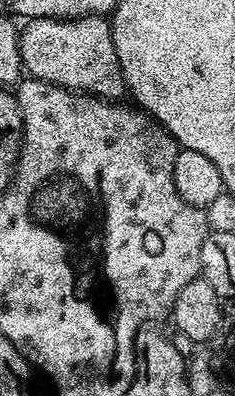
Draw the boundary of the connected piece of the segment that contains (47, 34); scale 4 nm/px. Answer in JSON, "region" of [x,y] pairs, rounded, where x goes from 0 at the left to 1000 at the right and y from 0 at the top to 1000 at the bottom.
{"region":[[[455,43],[366,45],[128,45],[98,58],[77,86],[85,152],[123,189],[183,207],[319,227],[332,237],[383,237],[396,247],[511,253],[532,245],[536,220],[519,192],[519,162],[502,162],[502,131],[485,131],[477,61]]]}

